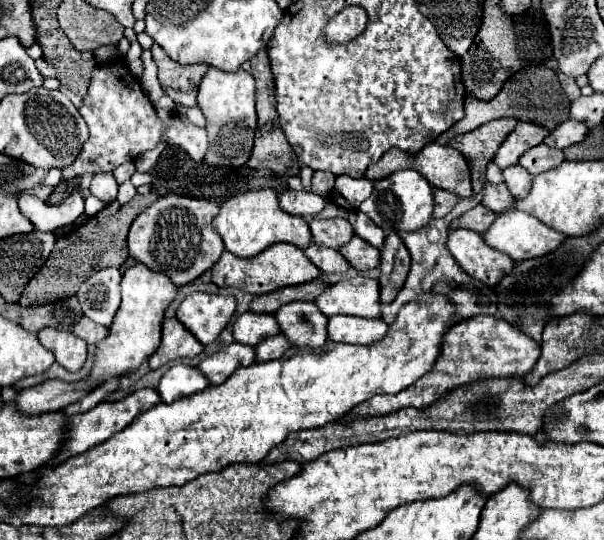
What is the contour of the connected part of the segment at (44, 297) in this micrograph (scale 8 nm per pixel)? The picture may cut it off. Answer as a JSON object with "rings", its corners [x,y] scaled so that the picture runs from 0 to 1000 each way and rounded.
{"rings":[[[250,354],[247,361],[224,361],[207,380],[200,380],[197,372],[187,372],[171,391],[164,391],[161,398],[144,406],[131,424],[124,424],[104,439],[94,439],[88,469],[81,472],[81,483],[75,483],[75,491],[65,498],[65,506],[58,506],[58,513],[48,520],[48,528],[41,531],[41,539],[31,554],[31,565],[45,569],[45,565],[71,565],[71,561],[91,561],[98,554],[111,554],[127,543],[127,531],[154,502],[174,498],[174,494],[200,494],[214,476],[210,428],[214,428],[217,413],[260,365],[263,361],[257,354]]]}

